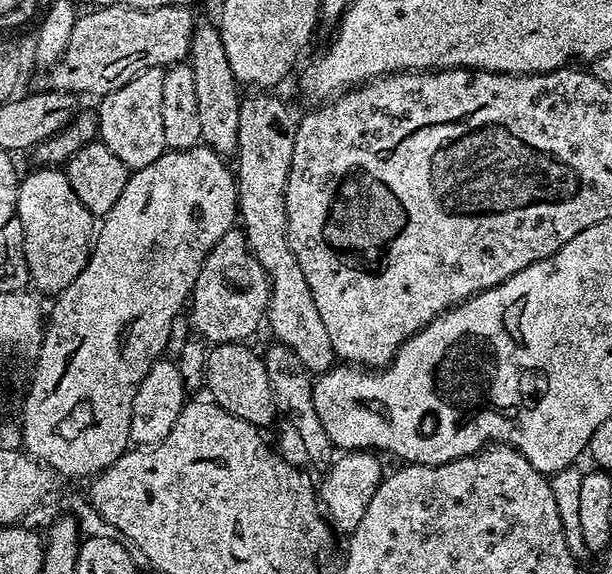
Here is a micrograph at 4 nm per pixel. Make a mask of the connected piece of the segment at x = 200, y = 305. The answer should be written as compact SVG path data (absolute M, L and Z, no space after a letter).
M233 226L206 254L202 266L198 270L198 278L192 287L190 307L187 309L186 317L192 323L192 328L197 337L205 345L215 346L217 344L231 344L233 341L244 342L256 332L256 327L261 327L268 311L268 276L254 258L254 254L248 249L248 240L239 227Z

